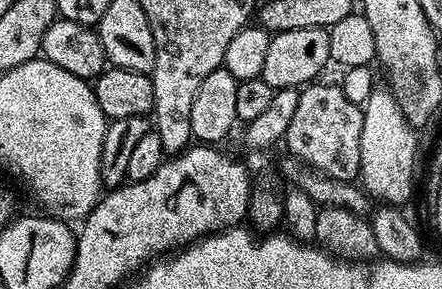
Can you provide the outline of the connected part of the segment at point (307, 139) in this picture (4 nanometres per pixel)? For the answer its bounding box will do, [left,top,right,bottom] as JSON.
[284,84,363,182]

